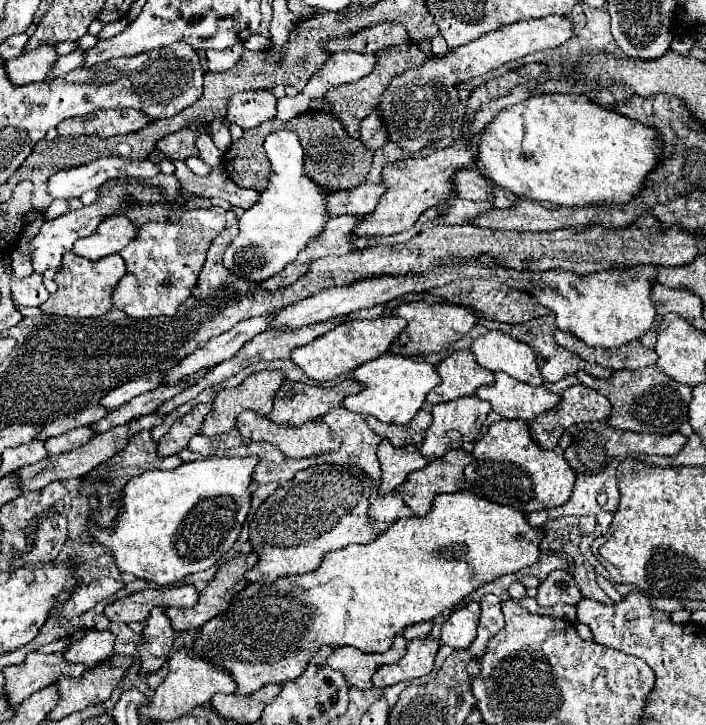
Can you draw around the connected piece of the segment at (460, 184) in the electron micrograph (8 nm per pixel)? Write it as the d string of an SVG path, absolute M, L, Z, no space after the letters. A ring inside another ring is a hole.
M461 168L453 174L453 188L457 198L465 200L491 200L491 184L477 176L475 168Z

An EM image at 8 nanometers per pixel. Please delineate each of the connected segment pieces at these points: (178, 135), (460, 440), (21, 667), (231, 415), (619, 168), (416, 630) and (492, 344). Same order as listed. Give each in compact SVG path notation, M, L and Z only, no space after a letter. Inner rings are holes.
M181 128L165 138L161 138L161 144L157 146L167 158L173 160L187 160L191 156L197 156L197 138L199 132L191 128Z
M463 396L451 402L443 402L443 404L435 404L431 414L433 414L433 424L427 428L423 444L419 446L421 454L425 458L439 458L443 456L447 450L451 448L461 448L465 442L473 442L479 436L481 424L487 418L487 414L491 412L489 402L477 398L477 396Z
M31 652L21 664L3 668L7 702L11 708L15 708L23 700L27 700L33 692L39 692L51 684L57 684L59 676L79 678L83 672L85 672L85 666L67 662L61 652L55 652L55 654Z
M263 370L263 372L255 372L255 374L247 376L237 388L219 390L213 400L213 410L205 416L205 422L201 426L201 434L203 436L217 436L217 434L229 432L231 428L235 428L235 420L243 410L253 410L259 416L267 416L273 408L273 394L283 384L283 380L285 380L283 372Z
M541 94L503 108L485 124L477 140L475 168L487 182L529 200L547 200L559 206L625 204L641 190L645 176L655 168L659 148L661 142L653 130L603 108L587 94Z
M433 620L419 622L419 624L413 624L413 626L403 628L401 636L403 636L407 642L411 642L411 640L425 640L425 638L431 634L431 628L433 628Z
M493 330L479 336L471 344L471 352L475 354L475 360L491 372L505 372L531 386L543 384L533 348L503 332Z

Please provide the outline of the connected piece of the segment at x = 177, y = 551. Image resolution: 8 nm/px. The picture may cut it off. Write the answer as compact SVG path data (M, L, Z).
M255 456L249 458L209 458L185 462L175 470L151 470L141 476L135 476L125 484L121 492L119 512L111 524L111 528L101 528L97 522L87 520L87 534L93 542L109 548L113 554L115 566L133 574L135 578L143 578L157 586L169 586L181 582L185 576L207 570L215 566L223 554L237 542L241 526L251 508L249 482L253 468L257 464Z

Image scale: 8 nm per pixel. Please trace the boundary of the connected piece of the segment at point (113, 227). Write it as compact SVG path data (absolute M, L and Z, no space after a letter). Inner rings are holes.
M121 214L109 216L97 226L97 230L91 236L79 238L73 244L73 252L81 258L97 260L107 254L121 252L135 236L137 236L137 226L133 226L127 216Z

